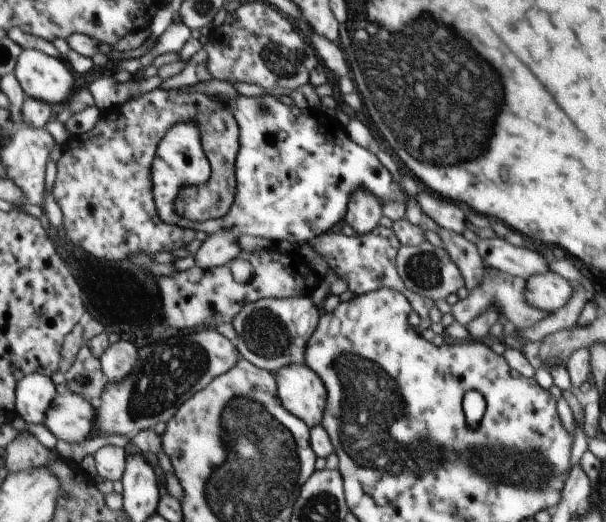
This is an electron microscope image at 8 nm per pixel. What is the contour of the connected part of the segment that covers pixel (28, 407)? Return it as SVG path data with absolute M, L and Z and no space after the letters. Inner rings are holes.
M31 373L17 385L16 409L28 424L44 425L49 409L57 398L57 389L51 377L41 373Z

